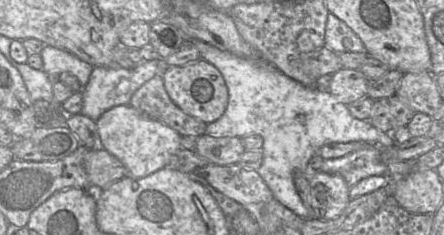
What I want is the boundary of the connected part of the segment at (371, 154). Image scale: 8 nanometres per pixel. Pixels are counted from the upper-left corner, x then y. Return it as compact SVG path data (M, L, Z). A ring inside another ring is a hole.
M370 145L340 158L324 159L319 171L341 175L351 188L364 178L387 174L388 167L382 160L382 149Z

